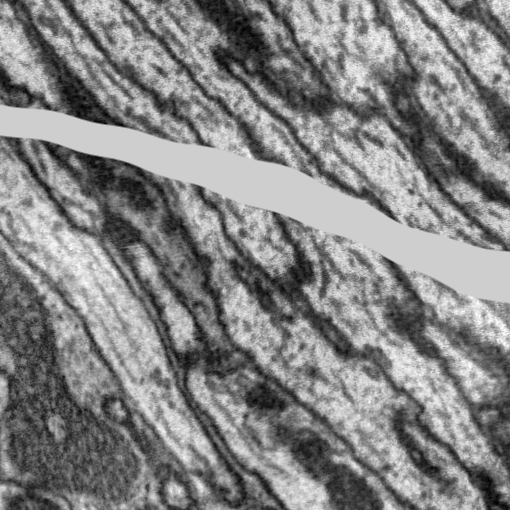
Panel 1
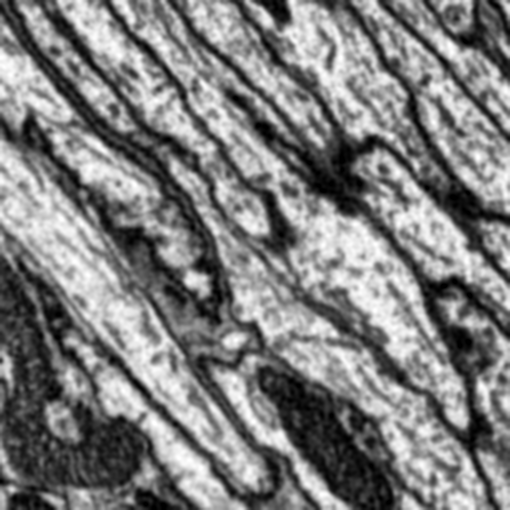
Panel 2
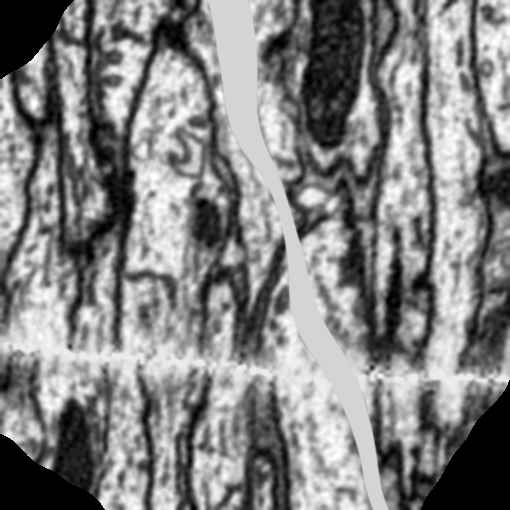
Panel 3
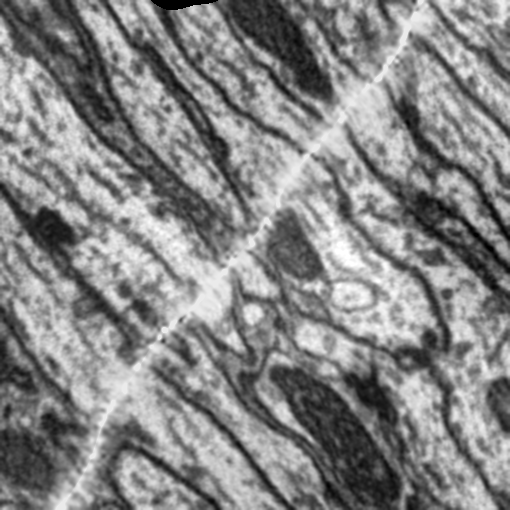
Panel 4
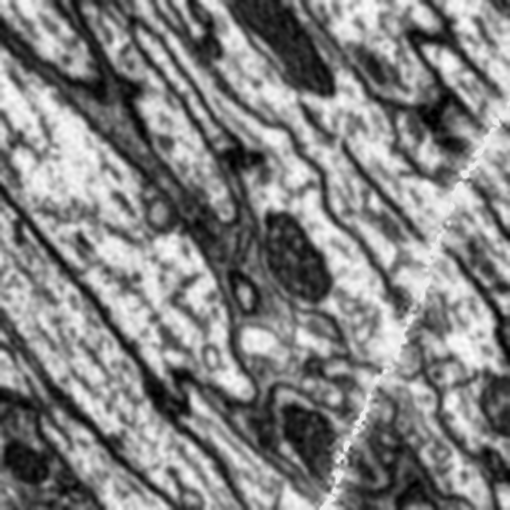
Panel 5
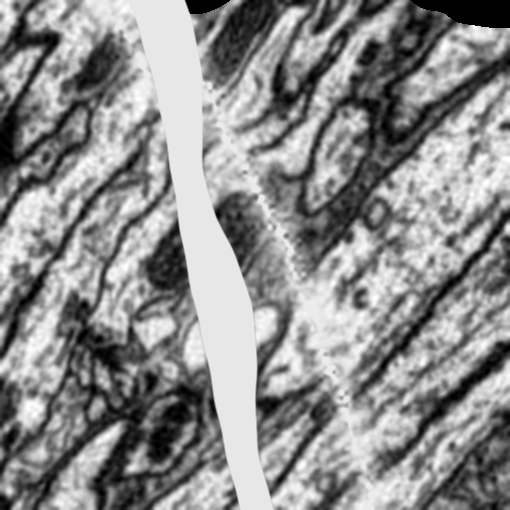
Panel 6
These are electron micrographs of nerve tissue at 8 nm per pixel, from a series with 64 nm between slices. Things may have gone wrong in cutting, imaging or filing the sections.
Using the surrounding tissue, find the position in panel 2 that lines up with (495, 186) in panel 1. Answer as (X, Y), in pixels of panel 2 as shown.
(492, 191)

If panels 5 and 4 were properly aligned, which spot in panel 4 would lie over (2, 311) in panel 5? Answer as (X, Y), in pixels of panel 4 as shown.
(0, 314)

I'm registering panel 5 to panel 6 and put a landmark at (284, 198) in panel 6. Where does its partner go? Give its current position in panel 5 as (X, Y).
(243, 200)

